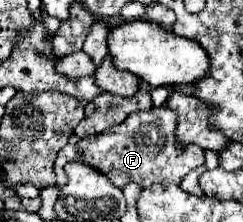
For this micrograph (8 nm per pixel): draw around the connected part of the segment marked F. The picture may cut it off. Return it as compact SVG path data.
M154 106L146 112L130 114L122 124L106 130L104 134L88 136L78 144L68 144L62 148L54 162L56 188L66 184L64 166L74 160L98 166L98 170L106 172L106 176L118 188L124 188L130 182L146 188L152 184L180 184L188 172L204 164L204 150L198 150L198 146L178 150L178 146L174 146L174 112L166 110L166 106Z

